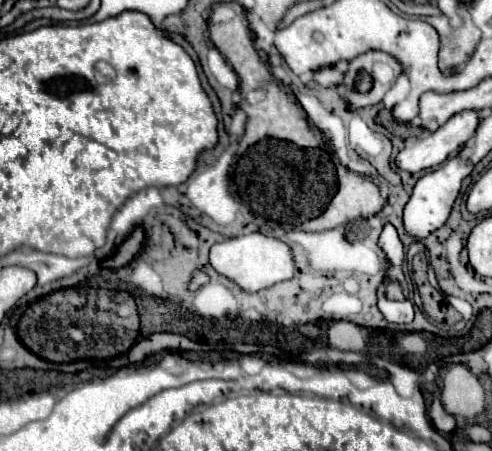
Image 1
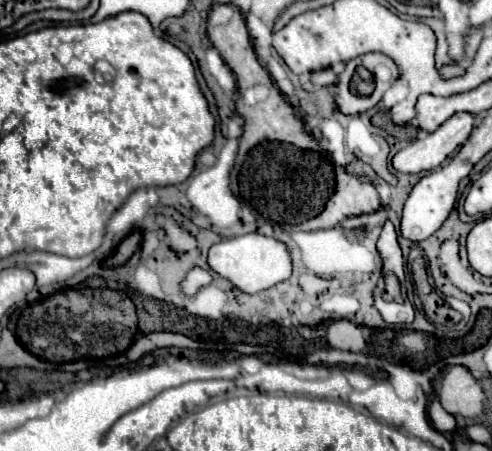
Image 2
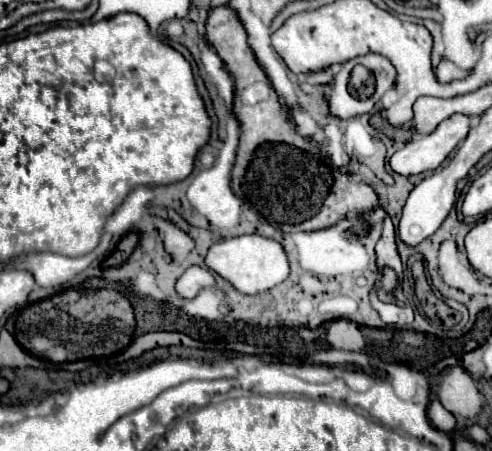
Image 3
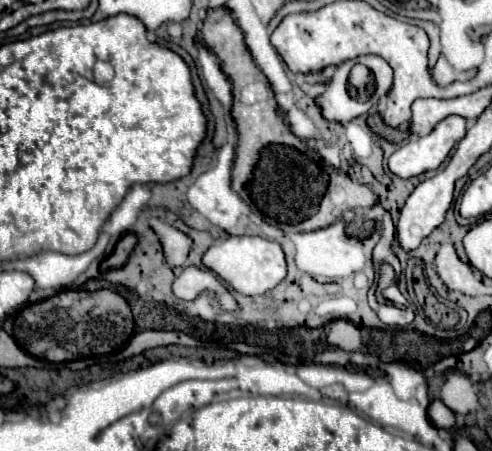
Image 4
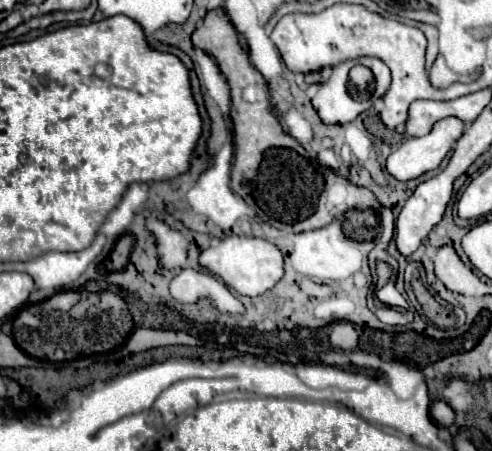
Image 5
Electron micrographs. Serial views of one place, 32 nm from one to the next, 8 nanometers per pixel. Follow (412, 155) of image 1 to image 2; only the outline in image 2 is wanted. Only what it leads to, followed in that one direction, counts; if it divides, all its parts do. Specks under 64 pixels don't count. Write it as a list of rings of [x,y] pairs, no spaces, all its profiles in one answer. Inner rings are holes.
[[[460,112],[448,118],[436,132],[416,138],[414,142],[398,150],[392,158],[394,170],[404,174],[418,174],[438,168],[460,144],[466,142],[472,128],[474,116],[468,112]]]

